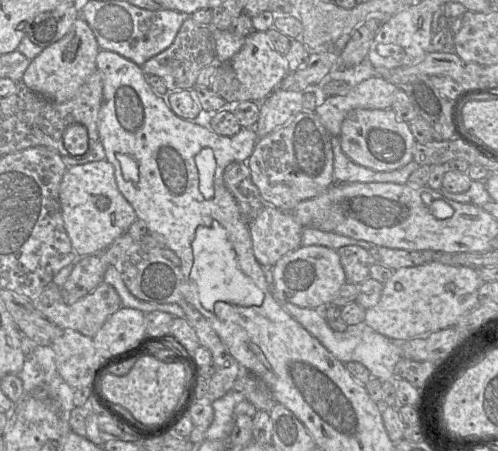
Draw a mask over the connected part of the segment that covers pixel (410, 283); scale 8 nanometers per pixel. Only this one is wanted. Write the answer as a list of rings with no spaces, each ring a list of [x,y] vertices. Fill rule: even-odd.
[[[428,262],[400,268],[384,284],[377,305],[366,309],[365,323],[376,332],[396,342],[454,326],[458,320],[479,304],[478,289],[482,284],[478,271],[472,267]]]

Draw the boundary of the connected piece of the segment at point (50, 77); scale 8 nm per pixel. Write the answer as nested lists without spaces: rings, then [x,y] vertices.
[[[80,13],[80,17],[75,20],[69,32],[62,39],[44,48],[42,52],[31,61],[21,82],[30,90],[49,100],[57,103],[67,102],[77,94],[87,78],[97,70],[96,56],[99,51],[100,48],[95,35],[87,22],[81,17]]]

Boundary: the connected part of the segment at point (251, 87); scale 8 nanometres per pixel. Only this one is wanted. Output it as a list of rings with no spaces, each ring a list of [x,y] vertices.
[[[252,31],[245,37],[241,49],[227,62],[217,64],[210,89],[225,100],[227,106],[242,101],[262,102],[289,73],[284,55],[277,52],[265,32]]]

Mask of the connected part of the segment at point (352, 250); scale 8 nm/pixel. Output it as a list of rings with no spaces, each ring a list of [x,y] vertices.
[[[358,245],[344,246],[337,249],[346,281],[358,284],[370,278],[370,267],[375,263],[370,253]]]

